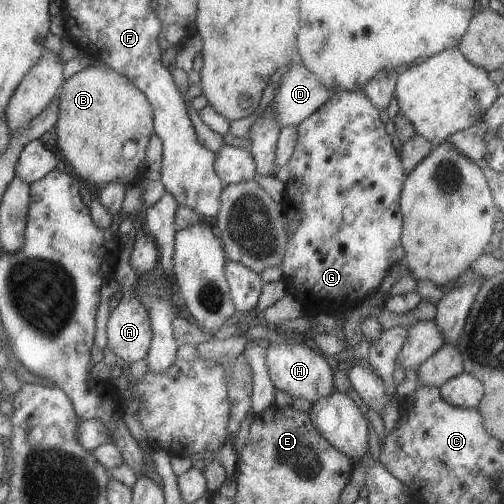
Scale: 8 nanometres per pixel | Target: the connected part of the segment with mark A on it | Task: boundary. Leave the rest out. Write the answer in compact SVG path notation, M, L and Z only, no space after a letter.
M124 257L118 259L113 278L116 279L121 286L122 299L120 300L118 307L110 313L108 319L107 346L114 354L116 354L116 356L120 356L122 360L125 360L127 364L130 364L134 361L141 361L147 357L153 337L151 320L149 317L149 310L142 302L137 291L139 274L129 263L129 260Z

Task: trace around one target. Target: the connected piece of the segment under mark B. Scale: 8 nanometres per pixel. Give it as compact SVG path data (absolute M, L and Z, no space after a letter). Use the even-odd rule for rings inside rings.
M97 62L66 79L59 90L59 117L56 121L57 145L62 156L72 165L74 172L80 176L79 180L94 193L108 183L120 183L128 186L140 176L140 168L145 162L146 149L155 133L153 123L153 106L148 97L134 86L126 76L122 76L114 69L108 69ZM133 140L137 146L134 158L127 158L122 153L124 142Z

